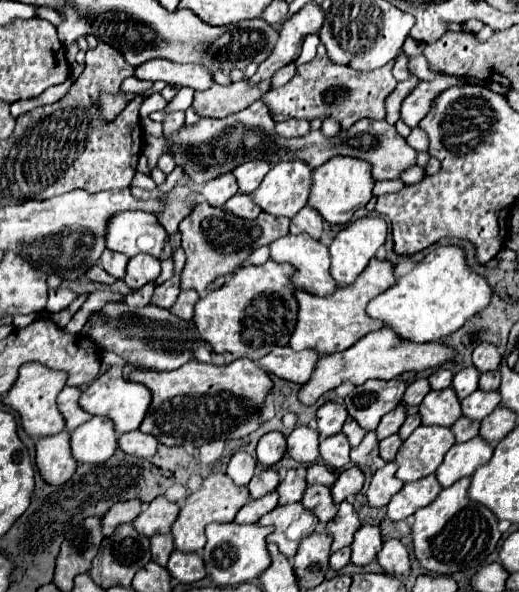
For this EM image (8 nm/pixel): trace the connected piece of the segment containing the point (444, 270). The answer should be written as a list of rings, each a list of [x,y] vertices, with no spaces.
[[[437,247],[411,273],[401,277],[393,287],[371,299],[367,315],[383,321],[399,339],[413,343],[431,343],[455,333],[479,309],[487,307],[491,287],[483,277],[471,273],[465,263],[465,251],[459,247]]]

